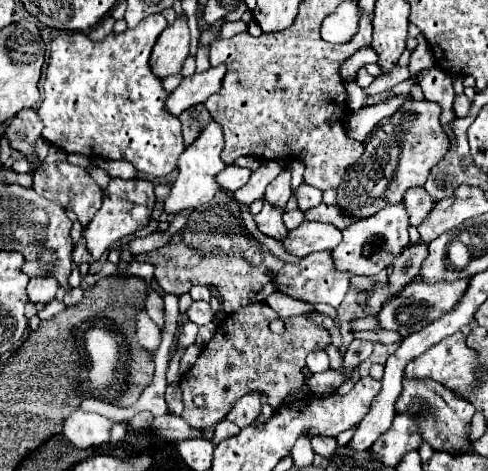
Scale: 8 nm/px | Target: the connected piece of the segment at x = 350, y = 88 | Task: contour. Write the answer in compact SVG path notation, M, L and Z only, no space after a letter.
M355 79L347 81L347 107L349 107L351 111L361 109L361 107L365 105L365 99L367 99L367 97L369 97L369 95L365 93L365 87L361 87Z

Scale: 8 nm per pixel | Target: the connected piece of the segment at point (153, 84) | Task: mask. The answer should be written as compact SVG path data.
M161 13L143 19L137 27L123 33L111 33L103 41L91 41L83 33L63 33L51 43L51 61L47 67L43 91L45 97L39 105L39 117L43 121L43 139L51 145L85 157L103 157L113 161L129 161L139 173L149 177L165 177L177 167L177 159L183 153L181 121L165 109L169 93L163 89L163 79L151 71L149 57L159 33L167 27Z

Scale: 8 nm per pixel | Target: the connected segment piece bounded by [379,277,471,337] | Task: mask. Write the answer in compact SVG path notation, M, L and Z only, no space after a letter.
M463 277L463 279L451 281L451 283L449 281L427 283L423 279L415 279L411 285L407 285L407 289L397 299L391 299L391 301L383 303L383 307L379 311L379 319L381 319L383 329L395 329L403 337L423 329L427 323L431 323L431 321L439 319L441 315L449 313L461 301L461 297L465 295L465 291L469 287L469 281L471 281L471 277Z

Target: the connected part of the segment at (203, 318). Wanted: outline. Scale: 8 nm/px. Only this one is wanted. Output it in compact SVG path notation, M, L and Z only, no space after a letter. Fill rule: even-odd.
M195 301L189 307L187 315L189 315L189 321L193 321L197 325L207 325L207 323L213 321L213 309L211 309L211 305L207 301Z

